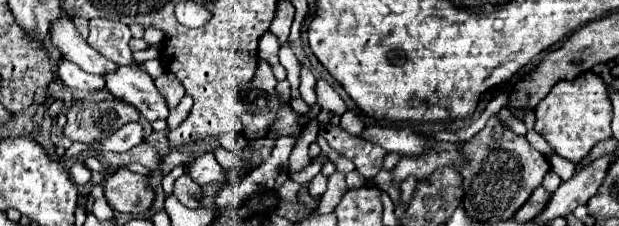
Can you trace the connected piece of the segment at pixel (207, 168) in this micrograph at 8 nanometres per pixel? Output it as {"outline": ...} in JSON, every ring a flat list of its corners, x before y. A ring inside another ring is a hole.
{"outline":[[206,152,202,156,198,156,190,166,188,166,188,176,192,180,196,180,196,184,204,186,204,184,216,184,218,188,226,188,224,186,224,168,216,162,212,152]]}

